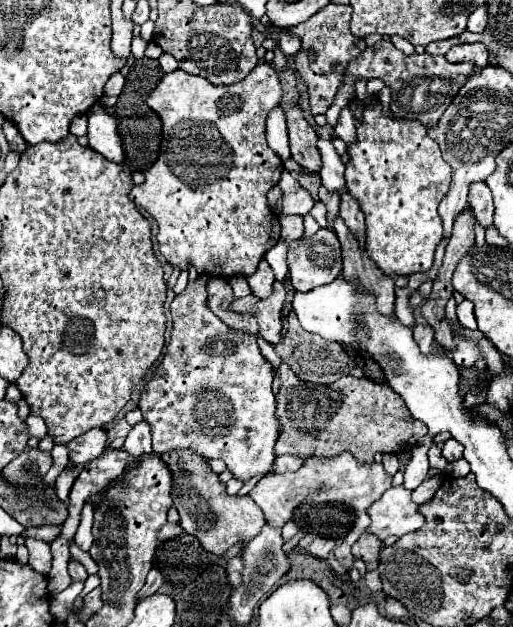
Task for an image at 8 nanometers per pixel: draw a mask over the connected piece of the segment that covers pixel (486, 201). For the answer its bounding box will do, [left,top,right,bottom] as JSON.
[469,182,493,228]

